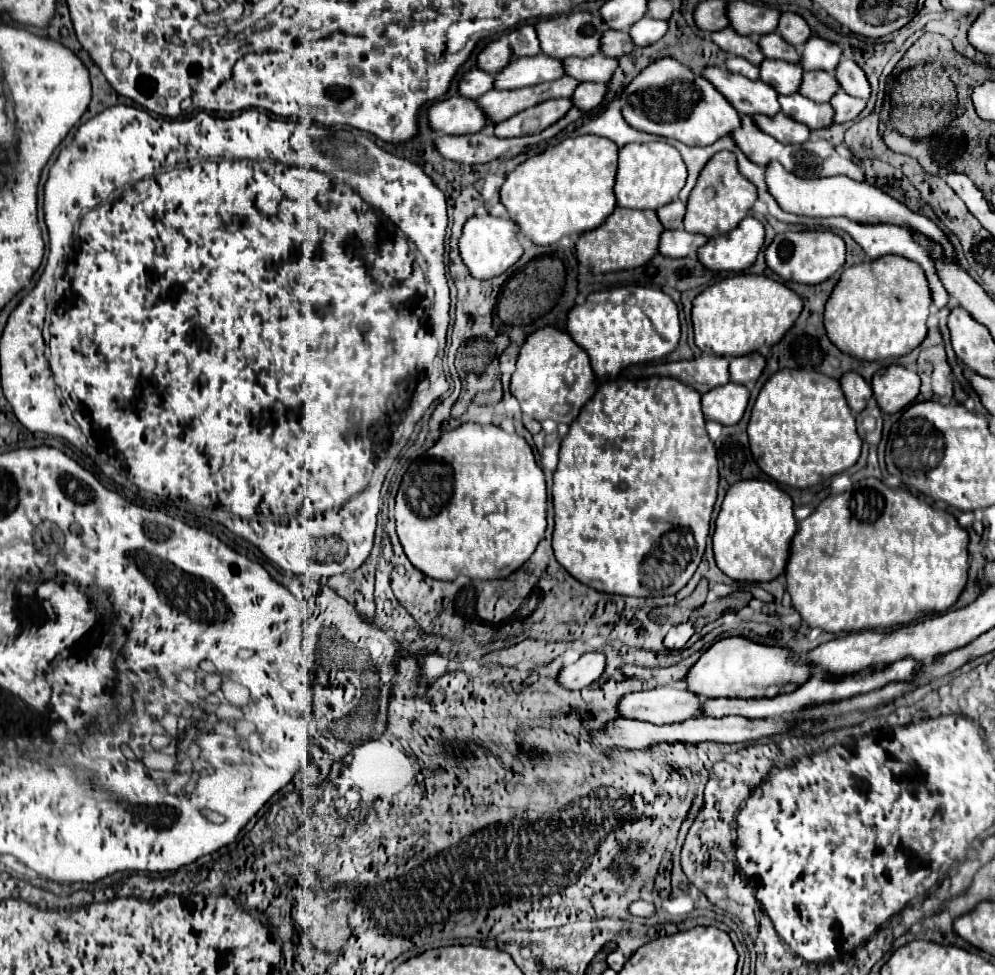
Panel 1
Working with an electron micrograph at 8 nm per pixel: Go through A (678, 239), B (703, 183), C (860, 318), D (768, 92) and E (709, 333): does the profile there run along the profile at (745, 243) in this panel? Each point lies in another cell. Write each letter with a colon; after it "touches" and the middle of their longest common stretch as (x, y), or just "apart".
A: touches (702, 245)
B: touches (731, 230)
C: apart
D: apart
E: touches (740, 272)

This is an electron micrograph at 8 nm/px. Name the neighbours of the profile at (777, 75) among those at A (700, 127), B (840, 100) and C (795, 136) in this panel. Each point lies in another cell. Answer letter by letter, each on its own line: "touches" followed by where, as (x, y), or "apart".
A: apart
B: apart
C: apart

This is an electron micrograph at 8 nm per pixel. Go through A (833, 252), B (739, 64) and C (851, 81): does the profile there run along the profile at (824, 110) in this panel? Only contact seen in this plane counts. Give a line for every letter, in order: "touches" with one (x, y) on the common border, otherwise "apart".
A: apart
B: apart
C: apart

